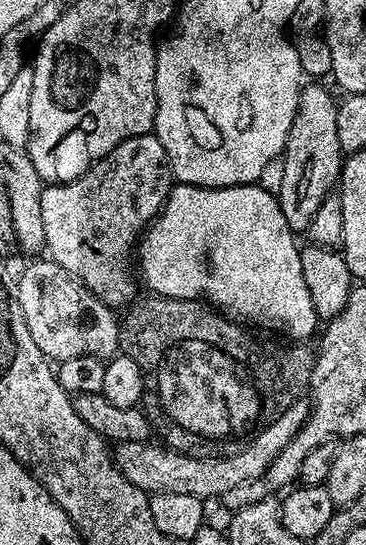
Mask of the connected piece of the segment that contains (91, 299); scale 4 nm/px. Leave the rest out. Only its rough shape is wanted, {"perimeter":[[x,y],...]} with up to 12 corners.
{"perimeter":[[38,257],[17,276],[28,333],[47,359],[119,350],[119,316]]}

